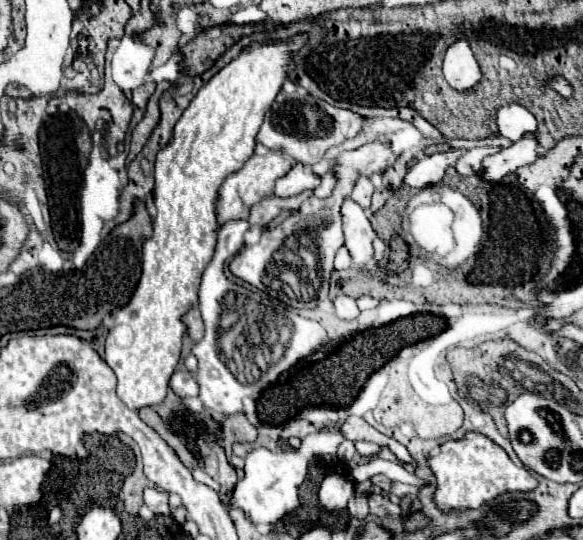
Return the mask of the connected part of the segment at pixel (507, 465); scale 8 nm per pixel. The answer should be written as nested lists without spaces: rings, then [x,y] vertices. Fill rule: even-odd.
[[[467,433],[461,441],[447,441],[441,445],[441,453],[429,459],[429,465],[437,477],[435,503],[439,509],[465,509],[491,503],[495,497],[511,491],[527,493],[537,487],[537,479],[523,467],[517,467],[509,455],[493,441],[479,433]]]

